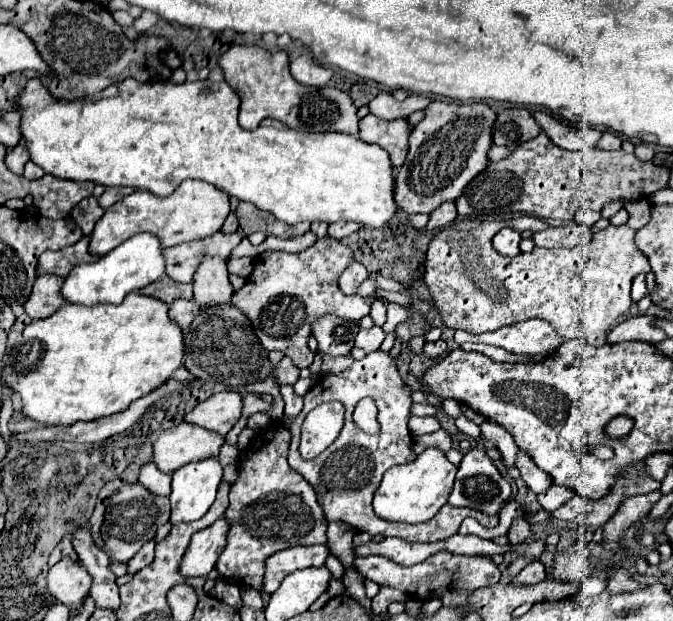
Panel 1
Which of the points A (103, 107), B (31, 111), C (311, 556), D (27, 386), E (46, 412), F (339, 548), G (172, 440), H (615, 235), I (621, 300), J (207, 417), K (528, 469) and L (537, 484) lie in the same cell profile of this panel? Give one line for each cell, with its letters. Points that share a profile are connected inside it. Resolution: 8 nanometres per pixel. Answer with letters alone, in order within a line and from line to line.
A B
C
D E
F
G
H I
J
K L

